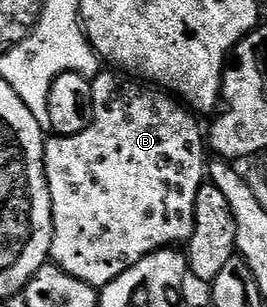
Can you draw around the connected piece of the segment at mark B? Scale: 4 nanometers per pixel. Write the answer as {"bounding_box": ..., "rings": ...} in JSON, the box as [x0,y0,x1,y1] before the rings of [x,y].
{"bounding_box":[43,70,209,290],"rings":[[[115,70],[100,71],[99,75],[91,80],[91,89],[93,90],[93,122],[89,122],[89,126],[85,130],[81,130],[81,134],[52,135],[43,145],[43,161],[45,162],[45,174],[51,199],[51,213],[53,214],[50,259],[73,278],[80,279],[81,282],[101,290],[109,282],[113,282],[121,274],[125,274],[125,270],[137,266],[137,262],[141,262],[141,258],[154,252],[160,252],[162,248],[186,245],[187,241],[191,239],[195,225],[197,190],[205,183],[209,159],[207,160],[208,153],[205,151],[204,129],[203,132],[199,129],[199,124],[195,121],[198,119],[174,95],[168,94],[158,87],[148,86],[138,79],[128,78]]]}

